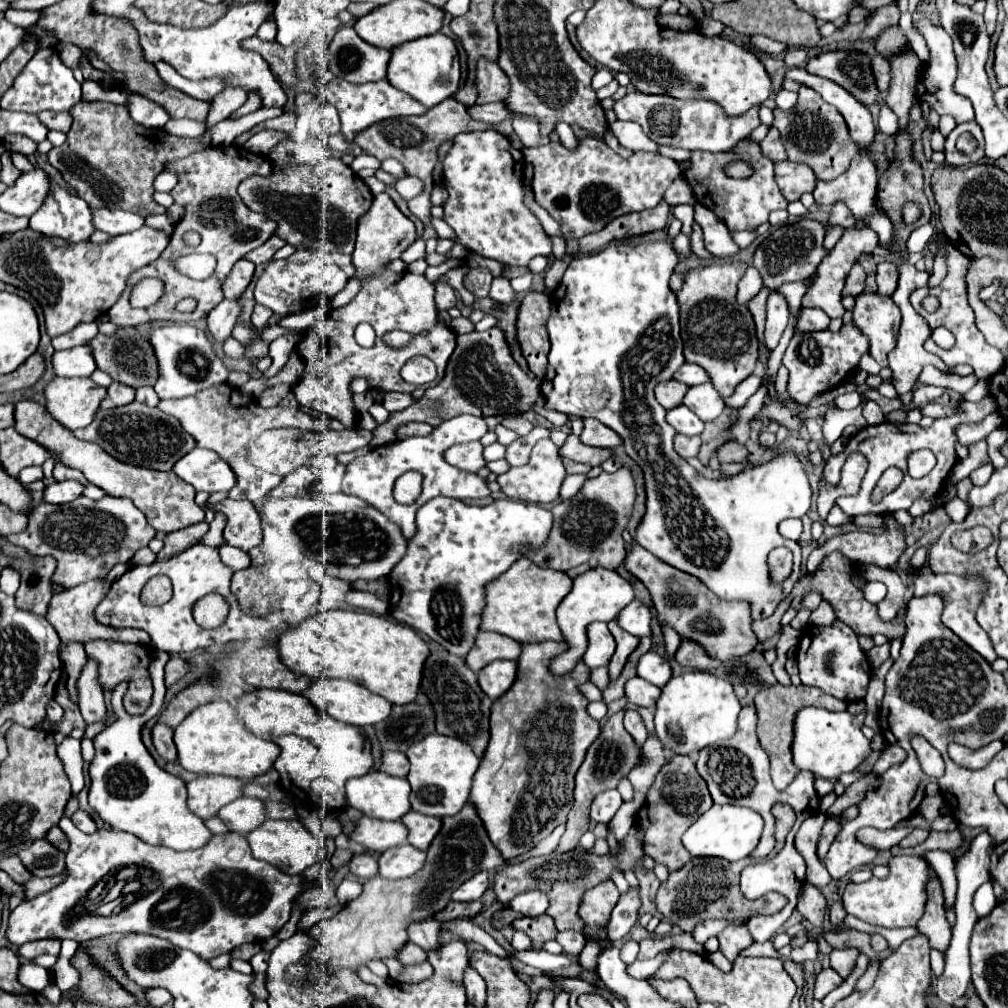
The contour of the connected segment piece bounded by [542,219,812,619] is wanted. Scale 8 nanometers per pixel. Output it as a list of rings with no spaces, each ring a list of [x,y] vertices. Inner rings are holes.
[[[673,219],[666,231],[666,239],[650,243],[630,239],[620,241],[622,245],[612,243],[604,251],[588,257],[574,257],[560,285],[550,293],[552,313],[546,329],[550,333],[552,349],[548,355],[546,379],[542,381],[542,395],[548,409],[574,417],[594,417],[616,431],[624,441],[626,453],[642,467],[646,485],[646,513],[636,527],[636,543],[668,565],[698,577],[720,599],[746,599],[752,605],[758,605],[758,617],[754,619],[764,619],[774,613],[776,605],[790,595],[794,583],[800,579],[800,545],[784,539],[778,533],[778,523],[788,517],[802,517],[810,509],[812,487],[808,483],[804,463],[794,451],[780,453],[766,465],[736,475],[736,487],[732,487],[732,479],[712,481],[702,477],[672,449],[672,439],[676,433],[664,421],[666,409],[656,403],[654,387],[660,381],[672,379],[676,369],[684,363],[678,301],[676,293],[670,289],[670,277],[678,265],[672,243],[681,227],[681,222]],[[718,529],[728,535],[728,545],[718,545]],[[776,547],[788,547],[794,553],[794,571],[780,587],[770,587],[766,557]]]

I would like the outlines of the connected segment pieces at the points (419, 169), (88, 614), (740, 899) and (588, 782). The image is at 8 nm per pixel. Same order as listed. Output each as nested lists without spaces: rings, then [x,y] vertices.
[[[450,97],[450,99],[444,99],[442,103],[434,105],[432,109],[428,109],[420,117],[398,117],[398,119],[380,121],[380,123],[368,127],[366,131],[362,131],[354,143],[364,153],[374,155],[378,161],[388,159],[388,157],[398,159],[404,165],[406,175],[418,177],[424,183],[424,191],[418,197],[408,201],[408,209],[424,223],[424,227],[426,227],[424,239],[430,239],[430,237],[436,237],[436,231],[434,231],[432,221],[430,221],[430,207],[432,207],[430,191],[432,191],[432,169],[436,165],[436,151],[438,151],[440,143],[454,139],[454,135],[460,135],[464,131],[476,131],[476,129],[492,129],[492,125],[470,119],[466,113],[466,107]]]
[[[106,579],[87,581],[84,585],[78,585],[74,589],[66,589],[64,593],[56,593],[52,597],[48,613],[46,613],[46,619],[56,627],[58,635],[62,639],[60,649],[66,647],[66,643],[80,643],[80,641],[88,643],[88,641],[94,641],[94,639],[114,640],[124,643],[150,643],[150,637],[146,635],[146,631],[122,629],[122,627],[113,628],[96,623],[96,619],[93,616],[94,609],[104,598],[110,585],[111,583]]]
[[[694,857],[680,871],[670,873],[668,881],[660,885],[656,895],[658,911],[676,923],[682,931],[692,931],[698,923],[706,919],[748,919],[758,907],[760,915],[774,915],[786,905],[786,899],[780,893],[768,893],[756,901],[748,901],[740,891],[740,873],[744,869],[742,861],[726,861],[718,857]]]
[[[618,711],[618,713],[614,713],[614,715],[606,721],[606,725],[602,727],[598,739],[588,747],[588,753],[586,753],[586,757],[584,757],[584,761],[582,761],[578,773],[576,773],[574,807],[572,807],[572,811],[570,811],[570,815],[568,815],[566,833],[562,835],[562,839],[560,839],[558,847],[556,847],[556,849],[562,851],[562,853],[566,853],[566,851],[578,847],[578,841],[580,841],[582,833],[588,831],[588,821],[590,821],[588,811],[590,811],[590,803],[592,803],[594,795],[598,795],[598,793],[602,793],[602,791],[606,791],[606,789],[616,789],[618,781],[620,781],[622,777],[626,777],[626,775],[630,773],[630,769],[632,769],[632,767],[638,763],[638,759],[640,759],[640,751],[638,751],[638,747],[634,745],[634,739],[626,733],[626,729],[624,729],[624,725],[622,725],[622,717],[624,717],[624,711]]]

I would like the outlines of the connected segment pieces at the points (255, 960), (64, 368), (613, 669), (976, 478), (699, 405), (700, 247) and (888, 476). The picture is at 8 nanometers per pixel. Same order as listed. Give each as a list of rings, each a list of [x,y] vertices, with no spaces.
[[[261,950],[256,955],[254,955],[249,961],[253,971],[255,973],[265,974],[268,967],[269,957],[270,953],[266,952],[265,950]]]
[[[72,347],[64,351],[54,351],[52,369],[58,377],[88,377],[96,363],[92,359],[90,347]]]
[[[616,619],[610,621],[608,627],[610,627],[610,633],[612,633],[614,639],[616,639],[616,651],[614,651],[614,655],[612,655],[610,663],[608,663],[610,681],[614,681],[614,679],[620,675],[620,671],[622,671],[622,667],[624,667],[628,655],[636,649],[636,645],[638,645],[640,639],[634,637],[634,635],[630,635],[630,633],[626,633],[626,631],[622,631],[622,629],[616,625]]]
[[[984,463],[982,467],[978,467],[978,469],[976,469],[976,471],[970,475],[970,481],[972,481],[974,485],[984,485],[984,483],[990,479],[992,471],[994,471],[992,463]]]
[[[712,383],[690,387],[684,395],[684,405],[692,409],[702,421],[714,421],[724,411],[724,401]]]
[[[694,223],[694,225],[692,225],[692,229],[694,229],[694,233],[692,233],[690,241],[692,241],[692,251],[694,251],[694,255],[696,255],[696,257],[700,257],[700,259],[712,259],[712,255],[710,255],[710,253],[706,251],[706,247],[704,247],[702,227],[700,227],[698,223]]]
[[[896,467],[888,468],[874,487],[870,501],[872,503],[881,501],[884,495],[888,495],[890,491],[894,491],[898,487],[900,481],[902,481],[902,471]]]

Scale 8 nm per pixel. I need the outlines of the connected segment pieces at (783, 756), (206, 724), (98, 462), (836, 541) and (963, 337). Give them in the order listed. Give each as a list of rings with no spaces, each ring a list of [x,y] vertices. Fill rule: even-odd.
[[[780,683],[768,687],[768,689],[762,689],[756,697],[754,697],[754,707],[756,707],[756,713],[758,713],[758,727],[756,727],[756,733],[758,733],[758,741],[762,745],[762,749],[768,753],[770,757],[770,773],[772,773],[772,781],[776,785],[776,789],[784,789],[792,783],[794,775],[798,773],[796,765],[792,763],[792,753],[790,753],[790,743],[792,743],[792,721],[794,721],[794,713],[800,709],[800,707],[806,707],[806,705],[812,705],[812,707],[828,707],[828,709],[836,709],[836,711],[846,711],[846,703],[816,689],[816,687],[804,687],[804,685],[790,685],[790,687],[782,687]]]
[[[214,701],[194,709],[176,729],[174,743],[178,749],[178,763],[192,773],[200,775],[230,775],[238,779],[254,779],[266,773],[274,759],[280,755],[280,749],[252,735],[238,719],[228,701]]]
[[[34,401],[16,403],[14,421],[16,421],[14,429],[20,435],[24,435],[24,437],[36,441],[38,445],[46,447],[66,467],[82,471],[84,477],[92,485],[100,487],[106,495],[128,497],[146,515],[148,523],[156,531],[170,533],[170,531],[178,531],[178,529],[184,529],[184,527],[200,521],[200,507],[194,503],[194,493],[190,491],[190,485],[184,483],[182,479],[178,479],[172,471],[162,473],[162,471],[152,471],[152,469],[134,467],[134,465],[126,465],[122,461],[116,461],[98,443],[76,439],[70,429],[62,427],[56,419],[50,417],[50,413],[42,405],[38,405]]]
[[[890,515],[890,517],[884,517],[884,531],[882,531],[882,535],[868,535],[868,533],[862,533],[862,531],[850,531],[850,533],[846,533],[846,535],[838,535],[838,537],[828,539],[824,545],[816,547],[816,549],[810,553],[808,563],[806,563],[806,569],[808,569],[808,573],[812,573],[812,571],[820,565],[820,561],[822,561],[826,555],[830,555],[832,551],[840,551],[840,553],[846,555],[852,563],[858,563],[858,565],[872,565],[872,563],[874,563],[874,565],[878,565],[878,567],[882,567],[882,569],[890,569],[892,565],[898,563],[898,559],[900,559],[900,555],[904,553],[904,549],[906,549],[904,529],[902,529],[902,525]]]
[[[950,243],[946,245],[946,249],[948,249],[948,275],[946,275],[946,279],[944,279],[938,287],[932,287],[932,289],[924,287],[924,289],[914,291],[912,297],[910,297],[910,301],[912,301],[914,309],[920,313],[920,311],[924,309],[922,301],[924,301],[926,297],[936,297],[940,305],[938,305],[938,309],[936,309],[934,313],[926,311],[926,321],[928,321],[928,325],[930,325],[932,329],[936,329],[938,325],[946,327],[946,329],[954,335],[956,343],[954,343],[952,349],[942,349],[942,347],[938,347],[932,339],[928,339],[928,341],[926,341],[926,351],[930,351],[930,353],[934,353],[934,355],[940,355],[946,365],[960,365],[975,361],[974,372],[976,377],[990,377],[1002,369],[1004,366],[1004,357],[1002,357],[1002,353],[1000,353],[996,347],[992,347],[992,345],[986,343],[984,335],[978,331],[978,327],[976,327],[976,323],[974,323],[974,311],[972,311],[972,307],[968,305],[968,299],[966,299],[966,281],[964,281],[964,275],[966,275],[968,263],[970,263],[968,257],[964,257],[964,255],[962,255],[956,247],[952,247]]]

